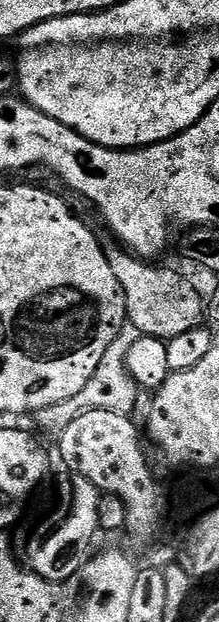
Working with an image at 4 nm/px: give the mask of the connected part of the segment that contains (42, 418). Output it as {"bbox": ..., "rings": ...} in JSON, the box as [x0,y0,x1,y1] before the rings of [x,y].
{"bbox":[34,321,143,439],"rings":[[[128,321],[121,329],[120,335],[112,341],[108,350],[104,351],[104,356],[100,359],[100,364],[96,367],[96,372],[89,379],[87,386],[79,394],[74,395],[72,399],[65,400],[64,403],[57,404],[55,407],[46,407],[34,415],[34,421],[37,421],[46,436],[51,437],[51,439],[61,437],[64,429],[73,420],[78,419],[80,415],[86,414],[88,411],[110,411],[120,419],[134,415],[132,413],[138,403],[140,390],[131,379],[127,369],[127,357],[133,344],[138,343],[141,337],[143,337],[143,333]]]}

